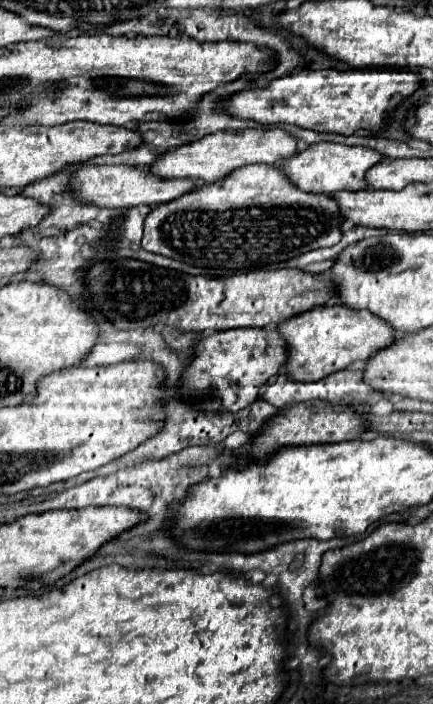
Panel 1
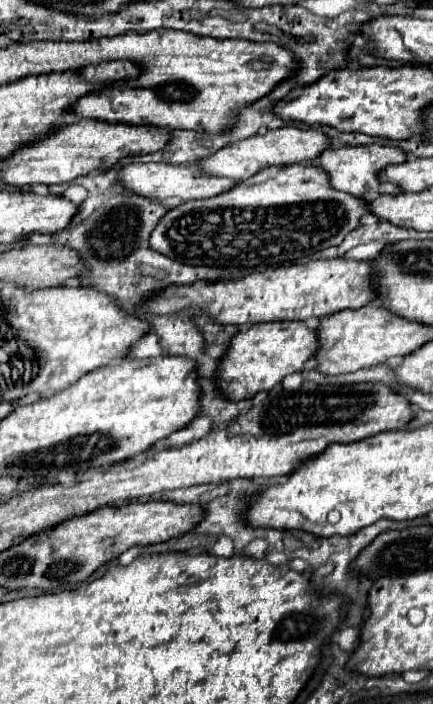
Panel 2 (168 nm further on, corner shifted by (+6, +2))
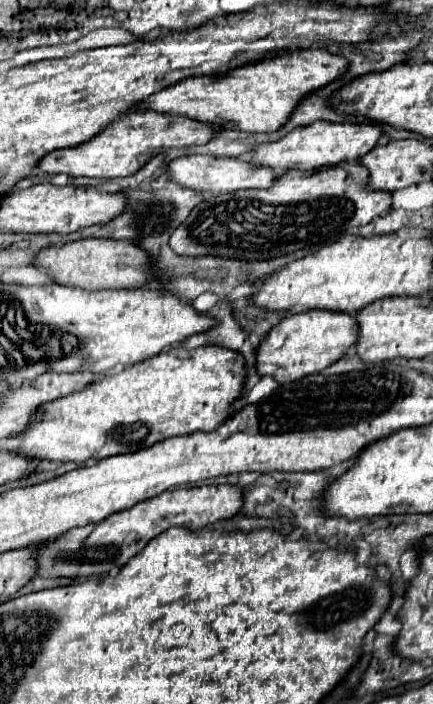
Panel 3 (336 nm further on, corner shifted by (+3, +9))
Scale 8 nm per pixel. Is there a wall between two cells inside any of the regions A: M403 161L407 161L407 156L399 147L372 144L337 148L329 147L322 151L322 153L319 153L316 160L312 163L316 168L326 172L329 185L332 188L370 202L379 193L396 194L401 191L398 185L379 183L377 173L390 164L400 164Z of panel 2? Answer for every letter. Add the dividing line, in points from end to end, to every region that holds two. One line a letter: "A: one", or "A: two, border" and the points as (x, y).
A: one

